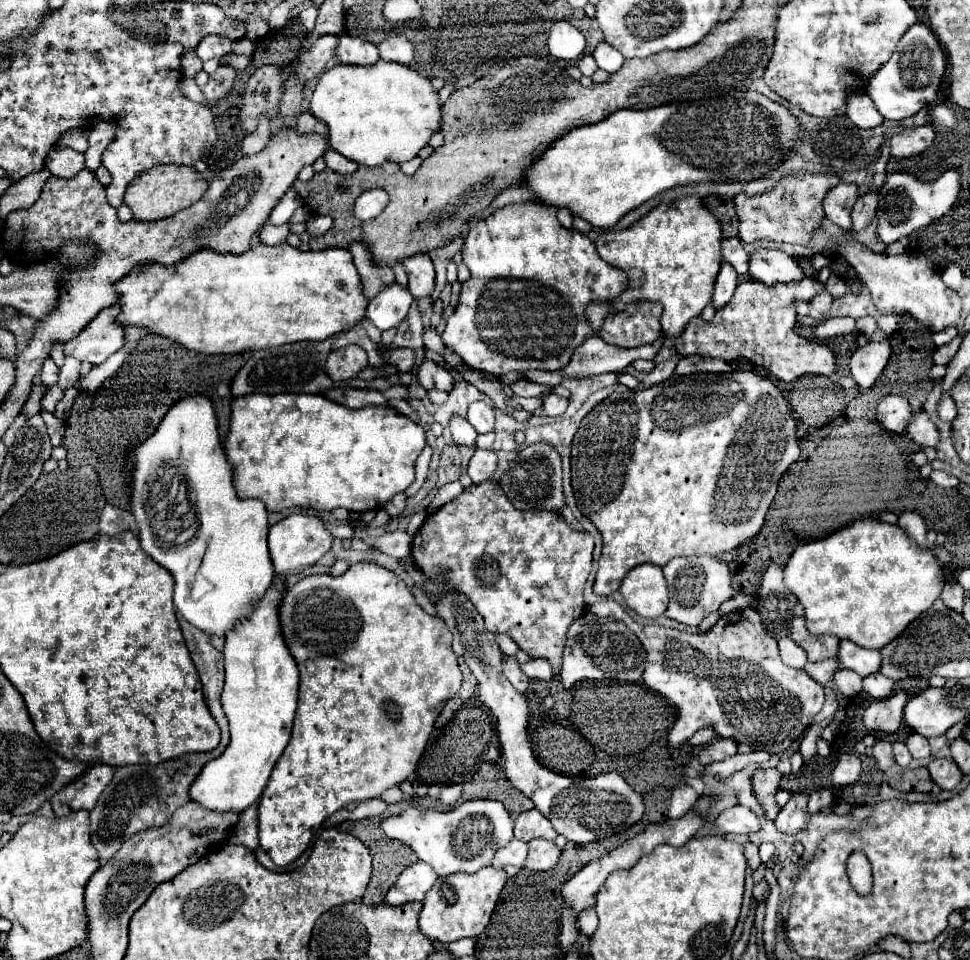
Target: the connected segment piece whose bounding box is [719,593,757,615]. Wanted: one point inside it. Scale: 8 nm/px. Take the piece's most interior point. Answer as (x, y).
(741, 601)

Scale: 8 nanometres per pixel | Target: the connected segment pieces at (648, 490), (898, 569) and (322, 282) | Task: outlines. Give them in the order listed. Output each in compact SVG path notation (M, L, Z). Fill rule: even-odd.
M731 371L731 373L693 373L693 375L673 375L671 379L667 381L661 381L649 389L643 389L643 391L633 391L633 393L613 393L609 395L607 399L603 399L599 405L595 405L591 409L591 413L585 415L585 419L581 421L581 427L579 431L575 433L575 439L573 439L573 445L571 445L571 471L573 471L573 491L575 491L575 499L577 499L577 505L579 505L579 511L599 529L601 537L603 537L603 553L601 553L601 559L599 559L599 571L597 571L597 577L595 577L595 585L593 585L593 591L595 595L599 597L607 597L611 593L615 593L619 587L621 587L621 581L623 577L637 565L643 565L643 563L653 563L653 565L667 565L673 557L689 557L689 555L721 555L721 553L727 553L727 551L733 551L737 549L741 543L745 543L747 539L755 537L763 525L763 519L767 515L767 509L777 493L777 483L781 479L781 475L789 469L789 465L793 465L797 459L799 459L799 445L797 445L797 439L795 439L795 445L787 445L787 425L775 425L775 417L759 417L759 409L763 409L763 405L771 405L771 409L779 409L779 413L787 413L787 403L785 399L781 397L779 389L773 385L773 381L769 377L761 377L761 375L755 375L753 371Z
M859 519L823 539L797 547L785 567L785 585L797 595L799 603L803 603L807 629L811 633L829 633L867 649L881 649L941 595L943 571L937 557L931 551L921 549L899 525Z
M255 243L241 255L221 255L211 249L201 249L171 267L149 265L143 271L133 271L117 281L115 289L121 293L121 325L145 327L161 337L185 345L191 351L209 355L267 349L299 341L325 341L327 337L349 331L355 323L363 321L369 305L361 275L357 273L347 249L333 247L305 253L287 243Z

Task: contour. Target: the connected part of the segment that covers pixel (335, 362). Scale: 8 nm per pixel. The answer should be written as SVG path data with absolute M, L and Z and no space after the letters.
M347 345L343 349L331 351L327 365L325 365L327 375L335 383L349 381L349 379L357 377L357 373L365 367L367 367L367 353L359 345Z

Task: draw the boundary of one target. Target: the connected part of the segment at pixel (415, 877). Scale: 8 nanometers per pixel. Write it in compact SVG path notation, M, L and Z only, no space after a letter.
M423 861L409 865L397 879L397 883L389 889L385 903L387 905L403 905L411 901L423 901L425 893L433 887L437 873Z

